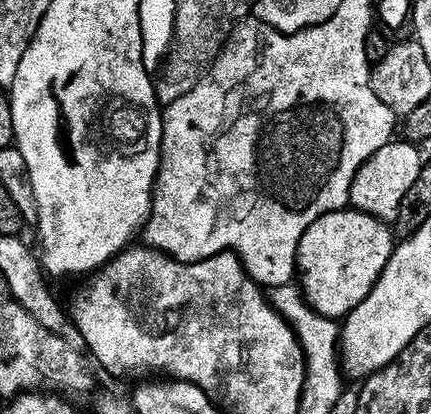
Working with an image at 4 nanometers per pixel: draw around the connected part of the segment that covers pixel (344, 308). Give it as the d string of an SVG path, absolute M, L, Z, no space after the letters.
M332 211L303 233L297 250L297 275L305 299L323 317L344 320L375 289L393 255L395 235L390 224L362 211Z

